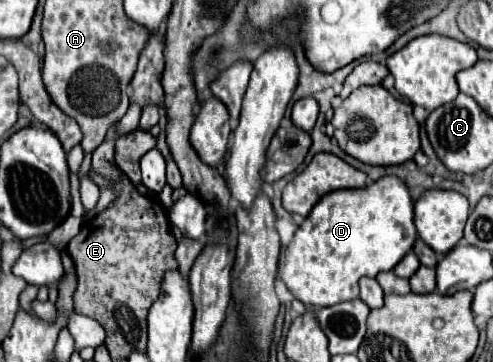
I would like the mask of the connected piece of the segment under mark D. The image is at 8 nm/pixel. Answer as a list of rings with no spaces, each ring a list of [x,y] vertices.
[[[397,176],[379,178],[365,188],[335,190],[325,194],[297,228],[293,240],[285,248],[285,262],[279,270],[279,278],[305,306],[325,308],[339,302],[349,302],[359,298],[357,282],[361,276],[375,278],[383,270],[393,270],[393,266],[413,248],[415,238],[417,230],[413,224],[413,202],[407,186]]]

